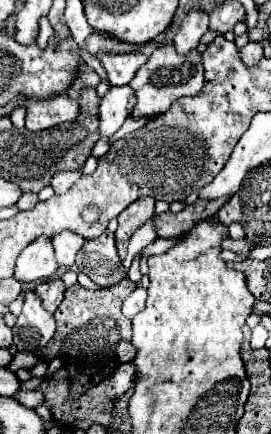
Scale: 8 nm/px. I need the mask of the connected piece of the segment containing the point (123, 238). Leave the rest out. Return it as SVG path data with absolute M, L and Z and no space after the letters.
M142 197L138 201L134 201L128 209L124 209L118 215L118 231L116 231L116 247L118 247L118 257L120 261L124 261L126 257L126 247L128 247L128 239L132 237L132 233L142 227L152 215L154 215L154 197Z

